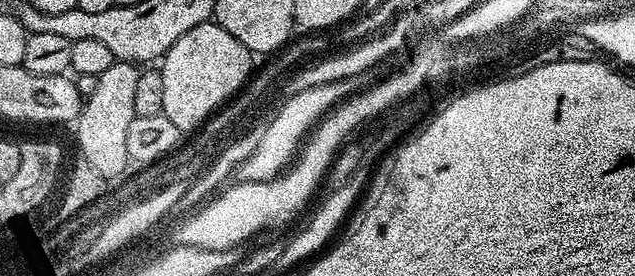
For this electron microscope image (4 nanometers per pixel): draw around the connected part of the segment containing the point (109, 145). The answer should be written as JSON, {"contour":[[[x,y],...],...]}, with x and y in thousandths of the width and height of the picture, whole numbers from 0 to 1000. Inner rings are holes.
{"contour":[[[181,217],[178,243],[159,257],[159,272],[153,279],[153,319],[129,370],[121,435],[126,442],[131,540],[135,543],[143,594],[150,598],[151,612],[162,616],[162,627],[189,627],[194,634],[202,623],[203,587],[197,547],[197,504],[203,478],[203,446],[209,446],[209,431],[214,420],[209,355],[213,351],[216,286],[220,261],[222,250],[217,232],[205,221]]]}

